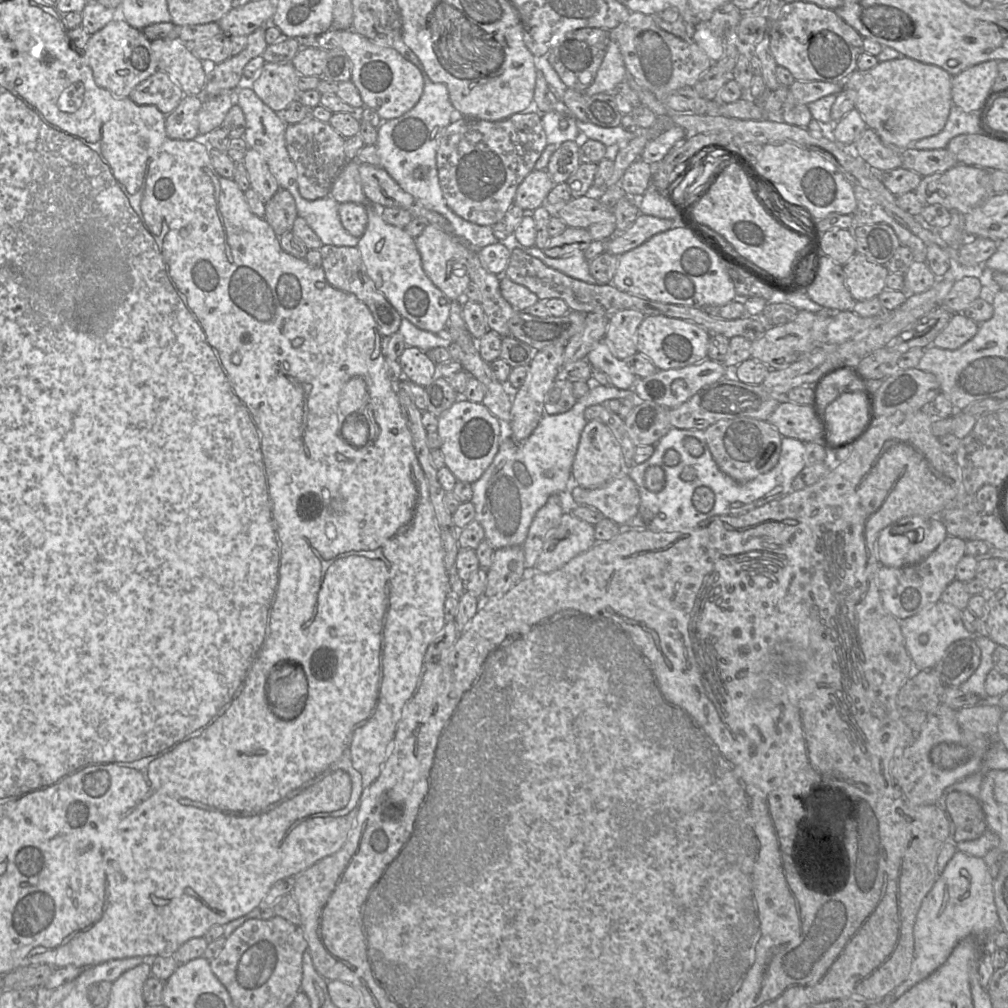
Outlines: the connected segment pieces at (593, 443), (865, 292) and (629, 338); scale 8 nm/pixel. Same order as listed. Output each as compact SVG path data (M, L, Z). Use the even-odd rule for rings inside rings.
M597 420L588 421L581 433L572 465L572 485L593 489L624 473L621 447L610 429Z
M856 252L843 265L847 288L856 302L878 297L886 289L886 278L890 273L885 265L869 261Z
M632 309L618 311L609 318L604 341L616 358L626 361L637 353L636 334L644 318L643 313Z

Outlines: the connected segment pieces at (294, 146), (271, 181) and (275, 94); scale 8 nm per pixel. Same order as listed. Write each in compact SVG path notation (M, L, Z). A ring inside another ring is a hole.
M315 118L287 124L285 130L286 148L297 169L297 183L299 193L306 200L316 200L330 195L331 187L347 164L344 152L346 138L341 136L329 122L322 122Z
M249 148L244 158L250 185L266 203L280 188L275 177L271 174L264 158L254 149Z
M266 63L249 83L256 95L276 113L283 111L299 96L299 73L292 63Z

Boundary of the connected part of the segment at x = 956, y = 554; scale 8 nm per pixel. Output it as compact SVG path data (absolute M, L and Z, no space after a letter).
M959 537L946 539L921 562L901 568L881 566L878 570L878 589L884 607L896 619L907 619L930 604L941 601L944 590L956 579L956 568L966 555L966 540Z

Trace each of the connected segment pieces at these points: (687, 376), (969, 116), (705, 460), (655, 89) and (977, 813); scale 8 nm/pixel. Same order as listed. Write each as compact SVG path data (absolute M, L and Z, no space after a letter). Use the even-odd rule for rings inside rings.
M709 358L683 368L656 370L650 376L638 378L633 390L638 400L653 402L668 409L677 407L691 398L701 388L727 376L729 370L721 362Z
M952 103L950 114L943 130L930 137L910 143L910 148L932 150L946 148L949 141L961 134L977 134L979 127L976 111L965 112Z
M782 436L780 456L774 468L750 481L737 482L719 469L706 442L703 442L702 447L703 453L698 457L685 453L682 449L681 452L675 451L679 453L680 460L683 461L680 467L680 474L687 466L693 467L696 470L696 478L693 481L686 482L697 482L699 486L711 488L715 494L714 506L709 513L705 514L705 520L719 515L741 515L784 497L793 491L792 482L794 478L806 466L805 444L798 439Z
M630 12L626 21L609 31L610 40L617 43L622 54L628 75L639 84L649 89L659 99L663 99L670 92L681 87L693 87L699 77L713 64L711 59L697 45L696 42L686 42L679 37L660 29L655 23L654 16L640 12Z
M952 792L946 798L946 808L955 826L953 839L956 842L975 840L987 830L985 814L977 798Z

